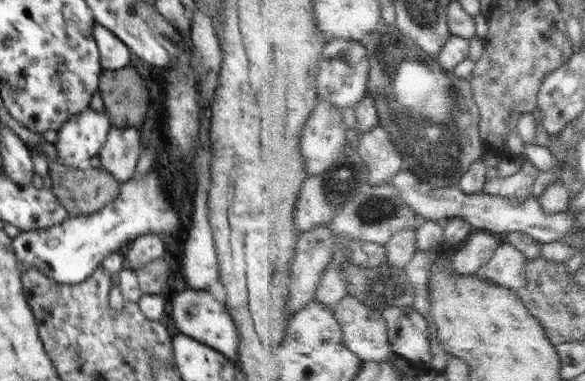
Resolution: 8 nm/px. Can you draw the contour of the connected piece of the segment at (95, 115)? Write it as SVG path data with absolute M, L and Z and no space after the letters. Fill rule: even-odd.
M89 107L60 126L58 140L51 146L52 153L66 167L88 166L88 161L98 155L111 129L107 113Z

